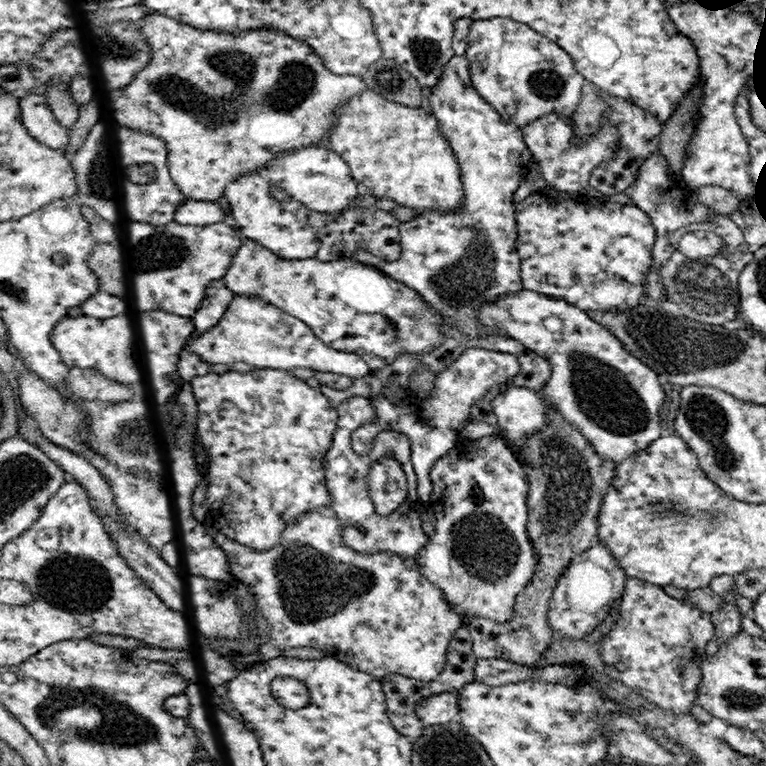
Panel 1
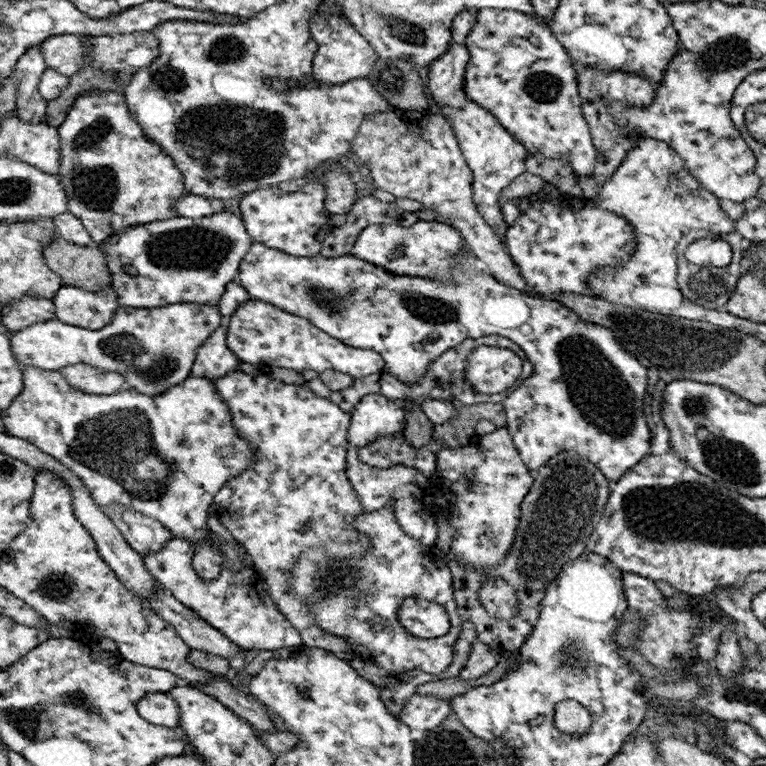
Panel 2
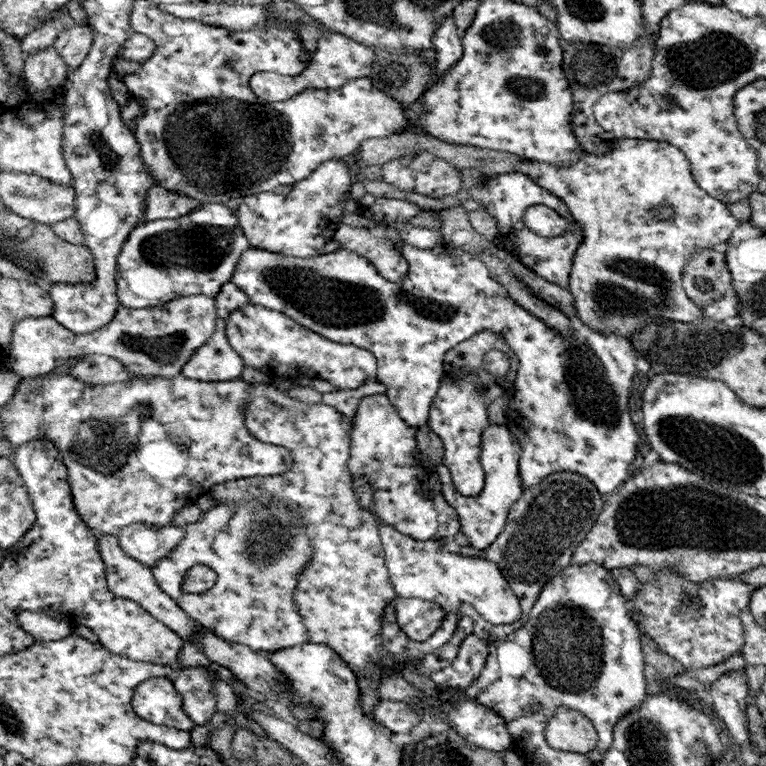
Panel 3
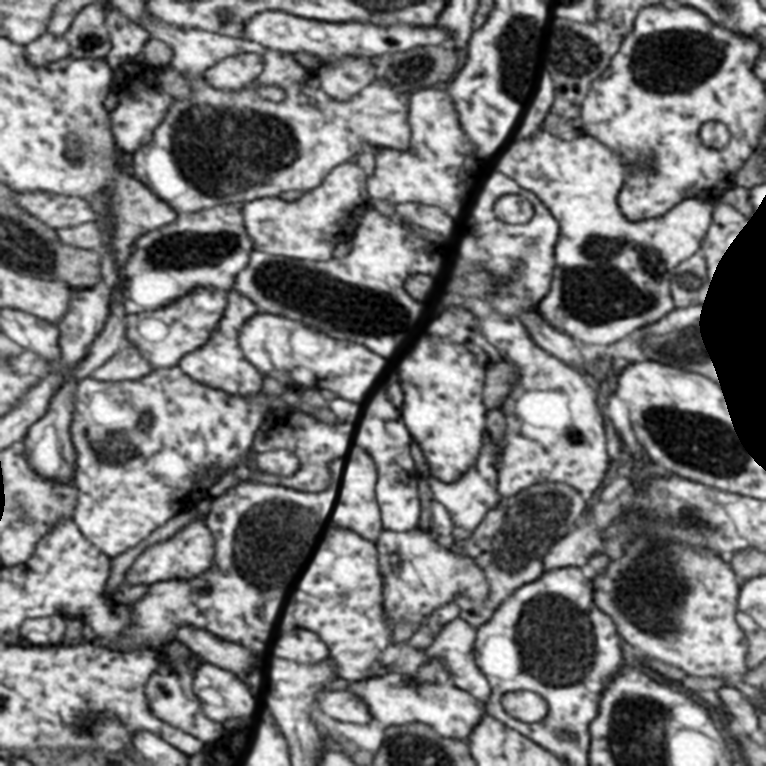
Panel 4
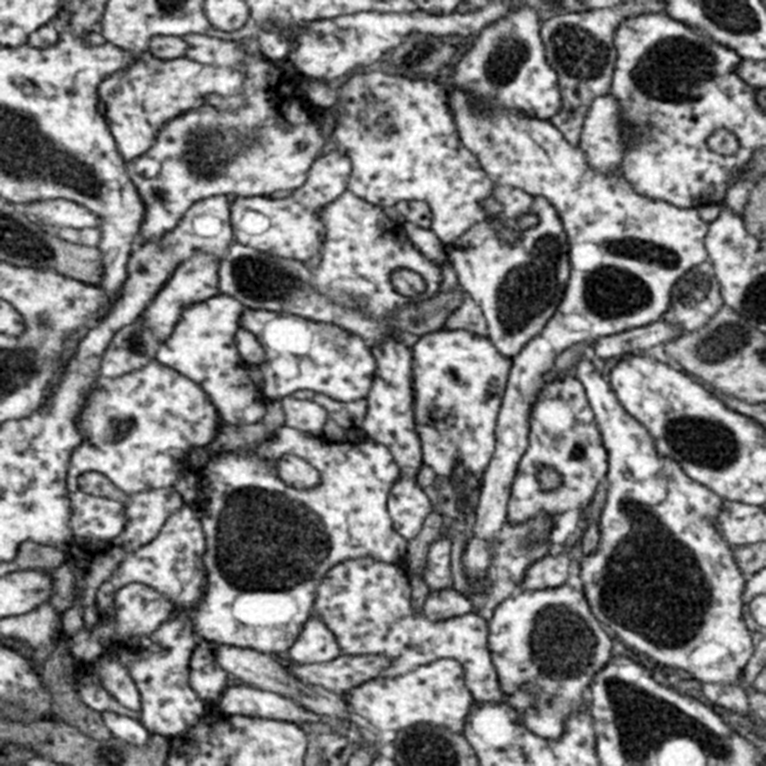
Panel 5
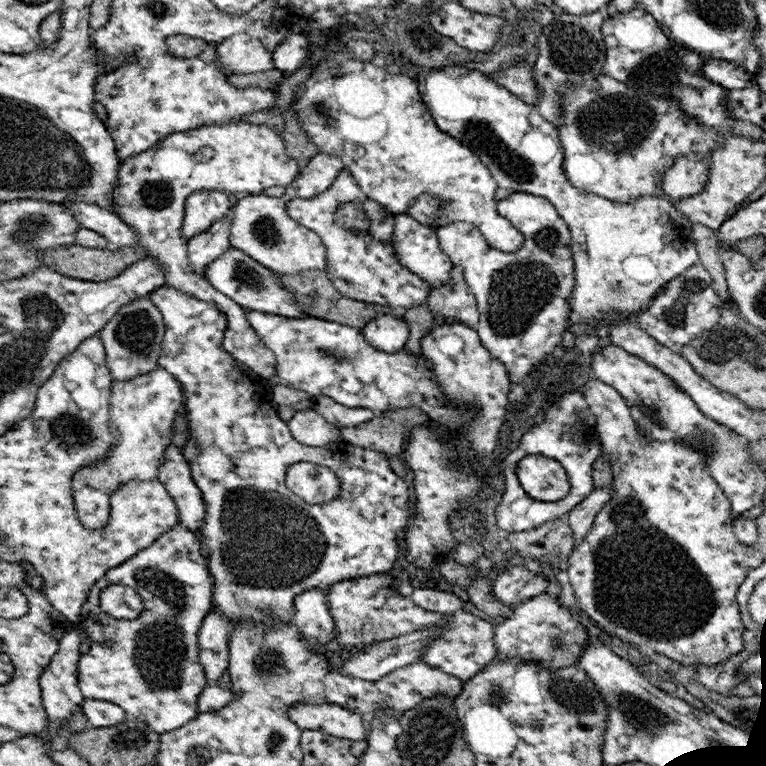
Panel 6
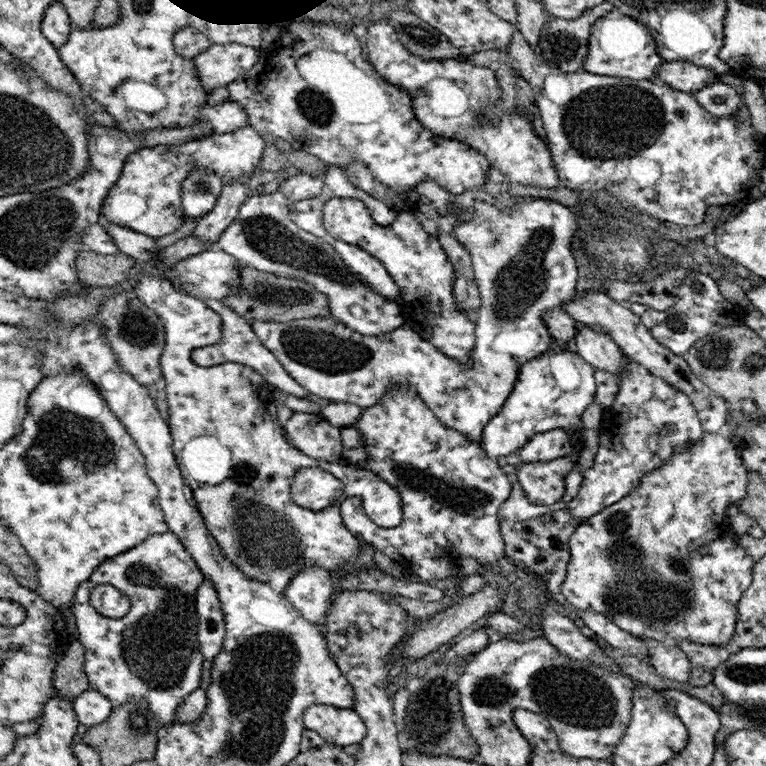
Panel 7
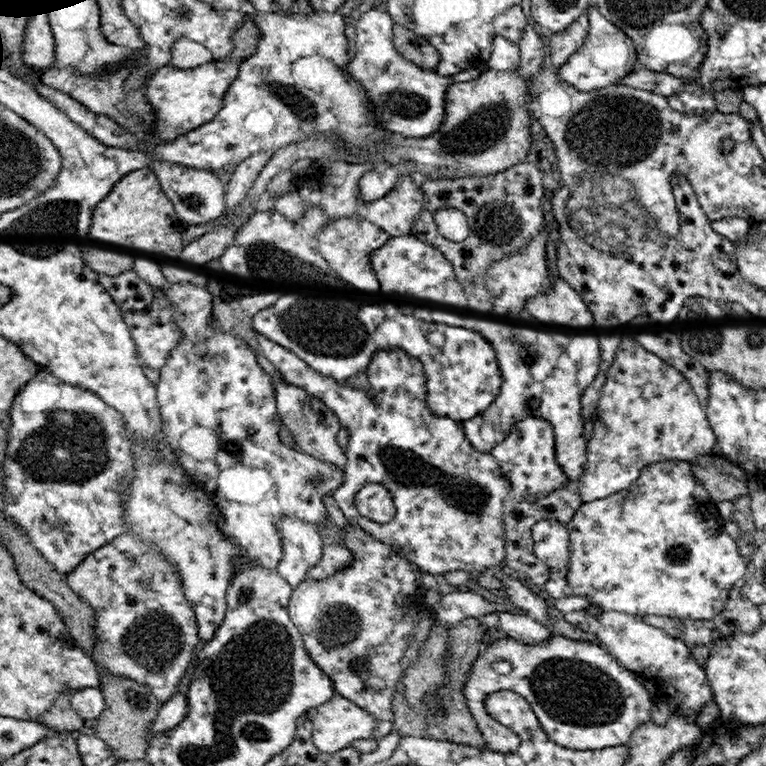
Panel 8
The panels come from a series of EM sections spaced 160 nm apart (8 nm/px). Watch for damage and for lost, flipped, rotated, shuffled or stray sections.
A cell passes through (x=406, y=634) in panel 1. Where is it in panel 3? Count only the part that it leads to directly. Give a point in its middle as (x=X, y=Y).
(x=422, y=569)

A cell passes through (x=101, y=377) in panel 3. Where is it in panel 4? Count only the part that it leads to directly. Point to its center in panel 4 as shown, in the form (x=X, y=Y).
(x=130, y=364)

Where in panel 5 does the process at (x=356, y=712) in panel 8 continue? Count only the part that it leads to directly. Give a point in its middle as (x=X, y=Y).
(x=240, y=700)

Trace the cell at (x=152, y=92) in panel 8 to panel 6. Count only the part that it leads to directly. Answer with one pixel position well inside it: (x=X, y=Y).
(x=240, y=54)

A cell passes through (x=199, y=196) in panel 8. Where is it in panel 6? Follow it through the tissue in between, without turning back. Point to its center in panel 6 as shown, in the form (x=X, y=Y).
(x=204, y=209)

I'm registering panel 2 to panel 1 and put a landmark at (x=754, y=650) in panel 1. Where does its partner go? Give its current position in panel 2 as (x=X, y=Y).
(x=758, y=649)

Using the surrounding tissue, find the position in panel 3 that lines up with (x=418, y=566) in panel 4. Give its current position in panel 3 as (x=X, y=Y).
(x=430, y=571)

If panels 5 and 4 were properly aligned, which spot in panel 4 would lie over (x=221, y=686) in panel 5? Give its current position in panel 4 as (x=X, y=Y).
(x=238, y=693)

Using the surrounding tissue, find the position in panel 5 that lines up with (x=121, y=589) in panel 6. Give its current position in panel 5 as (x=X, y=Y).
(x=121, y=589)

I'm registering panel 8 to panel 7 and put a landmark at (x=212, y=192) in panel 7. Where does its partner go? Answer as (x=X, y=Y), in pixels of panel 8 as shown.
(x=210, y=210)

